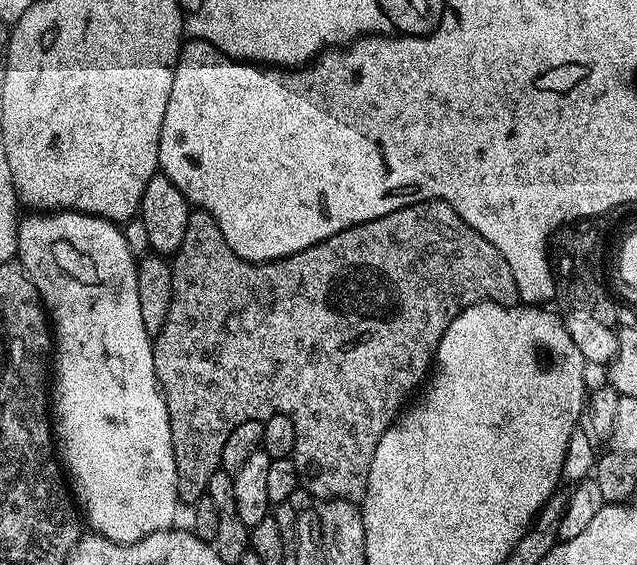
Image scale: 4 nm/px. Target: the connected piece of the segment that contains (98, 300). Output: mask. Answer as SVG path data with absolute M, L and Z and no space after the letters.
M31 211L19 218L17 260L23 266L24 273L29 275L33 287L39 292L39 299L43 302L53 330L53 388L49 393L50 400L53 402L53 433L57 438L58 456L70 480L72 482L75 480L83 488L83 497L87 502L81 505L81 509L85 517L87 512L87 517L95 528L92 530L98 536L118 545L132 545L145 539L145 535L153 535L162 529L172 528L176 524L175 508L180 508L181 505L177 495L177 463L173 455L167 405L163 402L163 393L159 389L159 380L153 367L153 341L145 331L145 323L141 323L135 270L137 258L129 251L129 243L125 243L122 228L114 221L106 221L104 217L94 217L88 213Z

